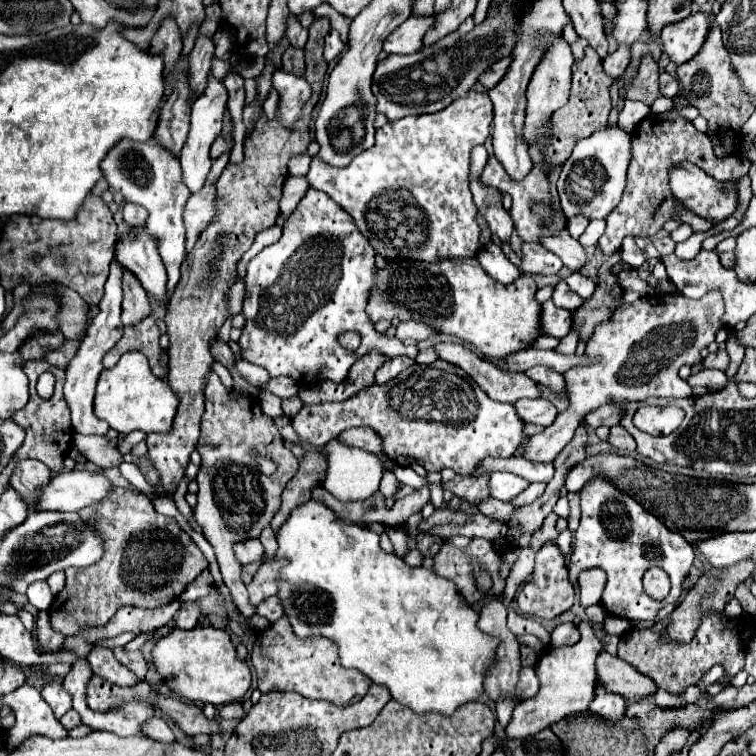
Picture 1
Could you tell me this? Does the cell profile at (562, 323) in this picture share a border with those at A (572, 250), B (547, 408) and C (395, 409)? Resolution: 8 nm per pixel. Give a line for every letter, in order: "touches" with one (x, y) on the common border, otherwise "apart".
A: apart
B: apart
C: apart

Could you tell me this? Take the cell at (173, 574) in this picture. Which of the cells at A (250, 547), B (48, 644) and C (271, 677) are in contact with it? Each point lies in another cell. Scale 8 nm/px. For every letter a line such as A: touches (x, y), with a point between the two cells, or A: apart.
A: apart
B: touches (53, 628)
C: apart

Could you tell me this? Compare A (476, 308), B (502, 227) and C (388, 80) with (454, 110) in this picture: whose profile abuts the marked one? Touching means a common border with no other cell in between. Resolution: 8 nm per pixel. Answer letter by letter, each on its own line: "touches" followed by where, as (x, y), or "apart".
A: touches (428, 260)
B: touches (473, 199)
C: touches (431, 112)

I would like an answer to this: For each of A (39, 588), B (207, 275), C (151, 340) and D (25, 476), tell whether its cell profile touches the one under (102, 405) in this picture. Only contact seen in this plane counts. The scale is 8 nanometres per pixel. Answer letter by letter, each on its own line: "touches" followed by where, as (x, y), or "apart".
A: apart
B: touches (174, 414)
C: touches (142, 355)
D: apart

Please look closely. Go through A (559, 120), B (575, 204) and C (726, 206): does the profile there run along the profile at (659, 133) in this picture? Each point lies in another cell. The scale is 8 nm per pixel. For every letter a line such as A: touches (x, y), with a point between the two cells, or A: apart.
A: apart
B: touches (626, 176)
C: touches (701, 170)

